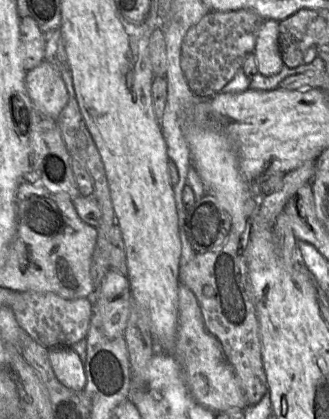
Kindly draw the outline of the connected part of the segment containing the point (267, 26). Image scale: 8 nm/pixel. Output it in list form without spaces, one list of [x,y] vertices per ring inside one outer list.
[[[265,20],[257,35],[254,54],[259,72],[273,76],[284,66],[279,48],[279,22]]]

